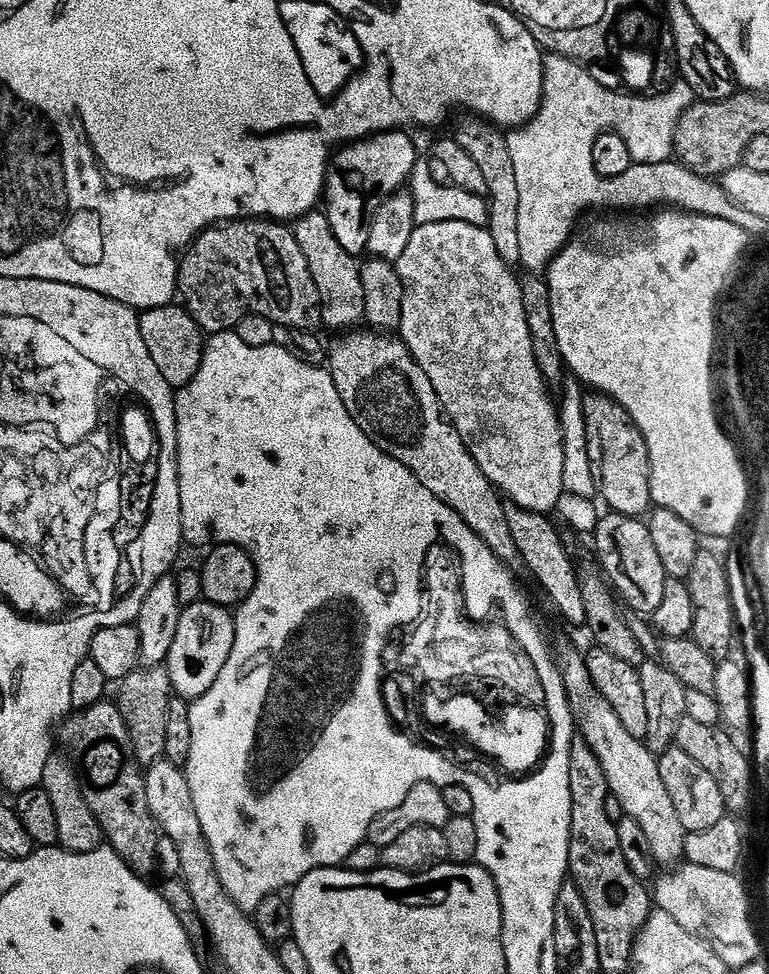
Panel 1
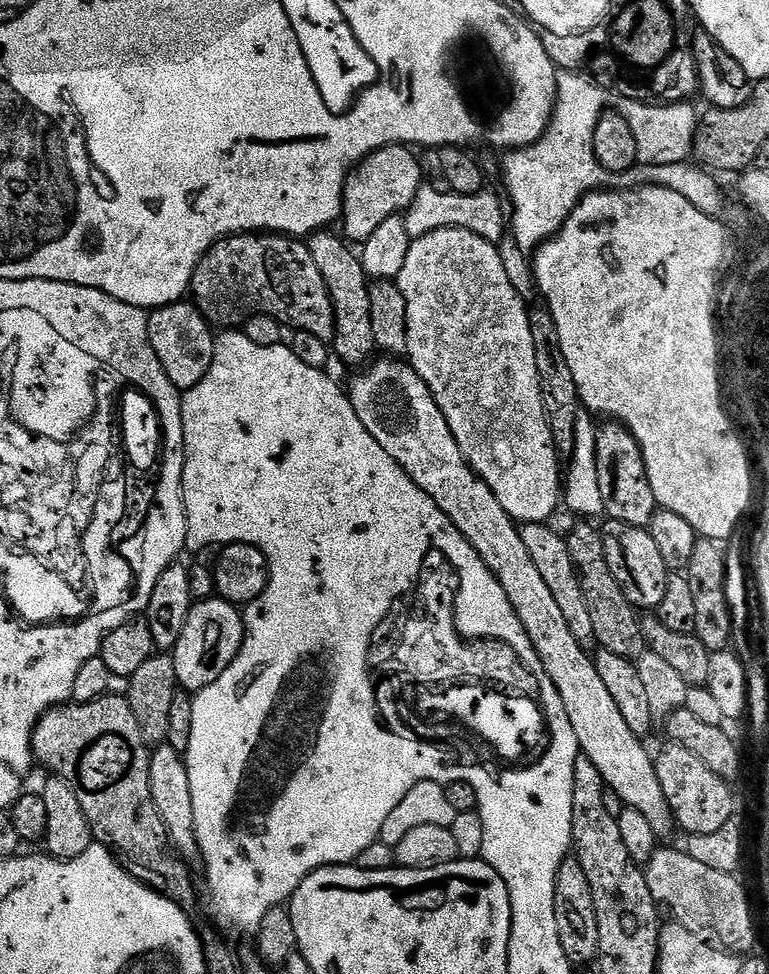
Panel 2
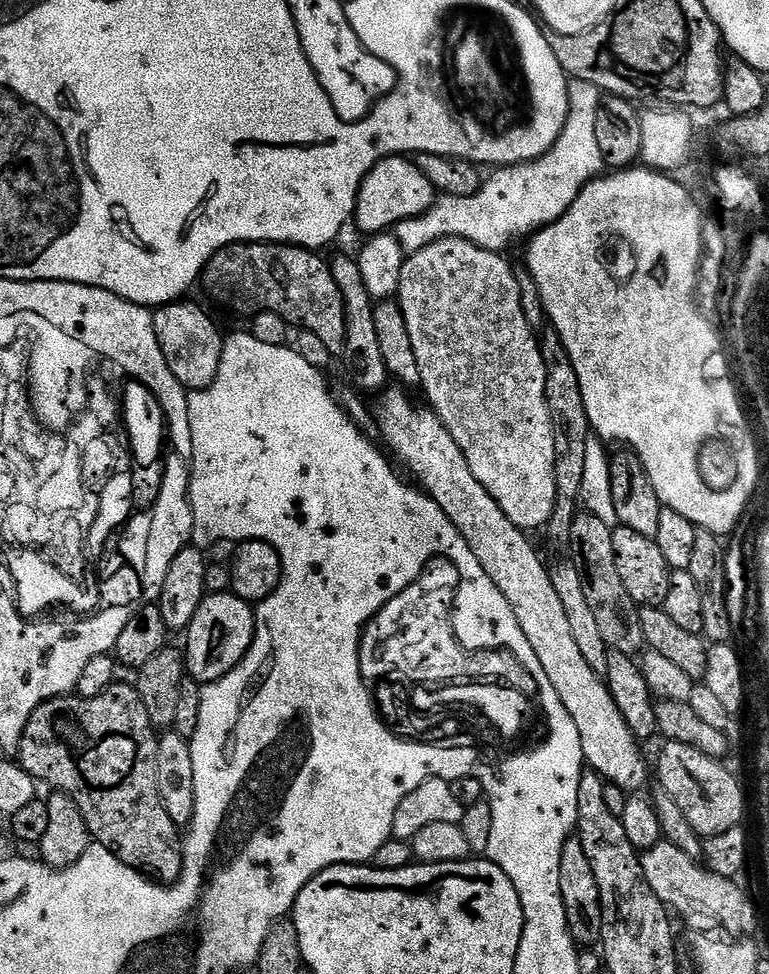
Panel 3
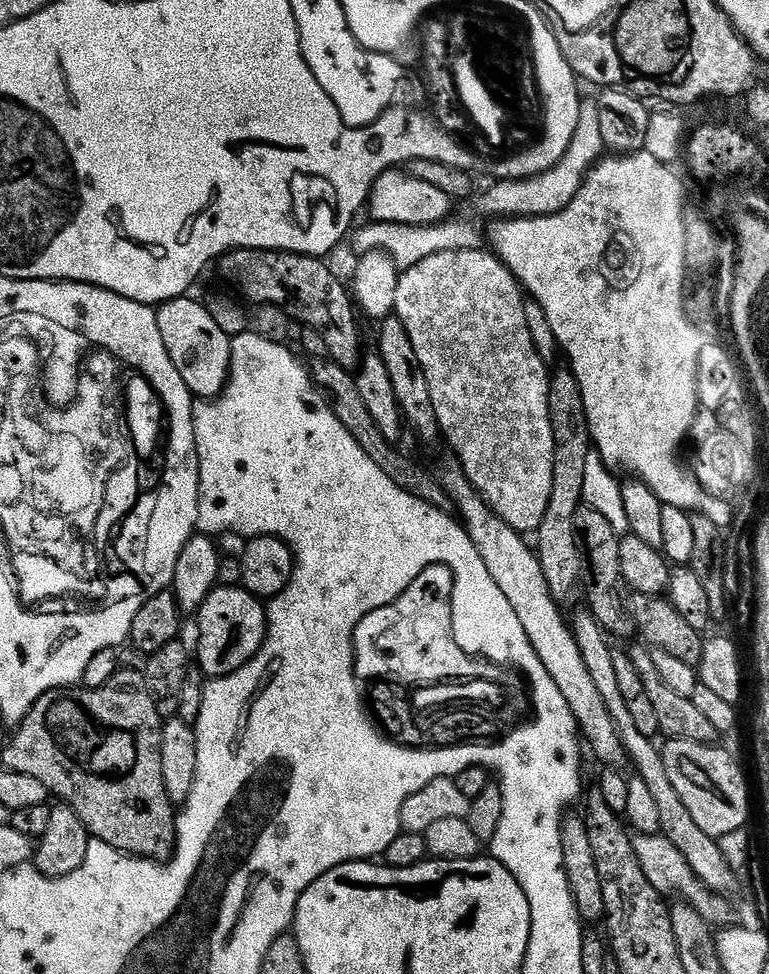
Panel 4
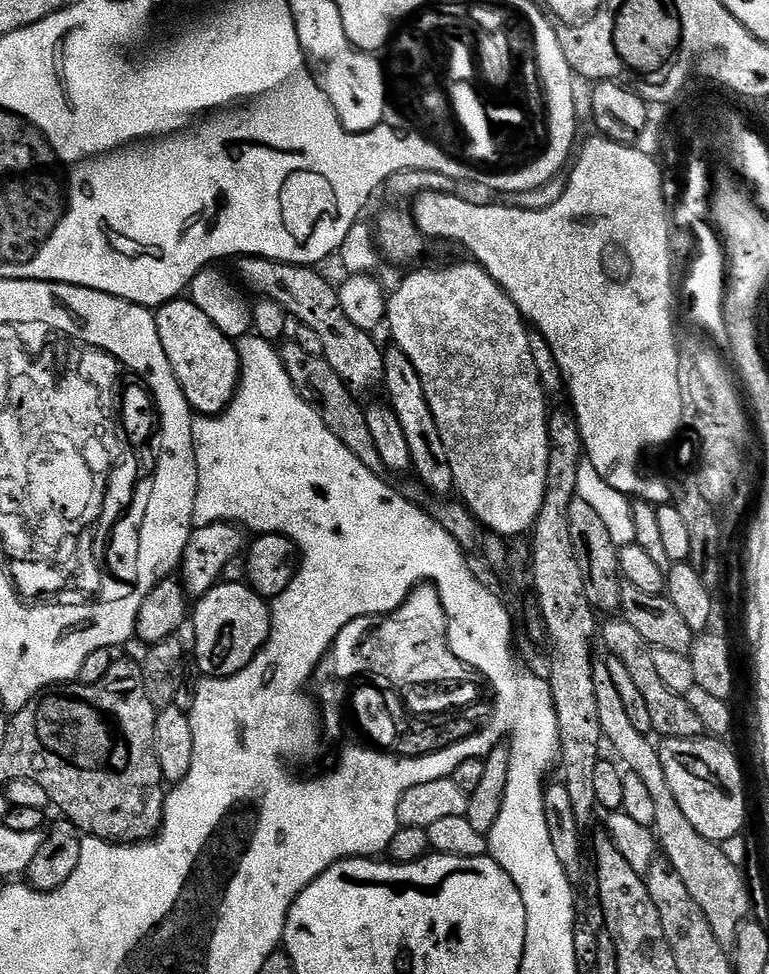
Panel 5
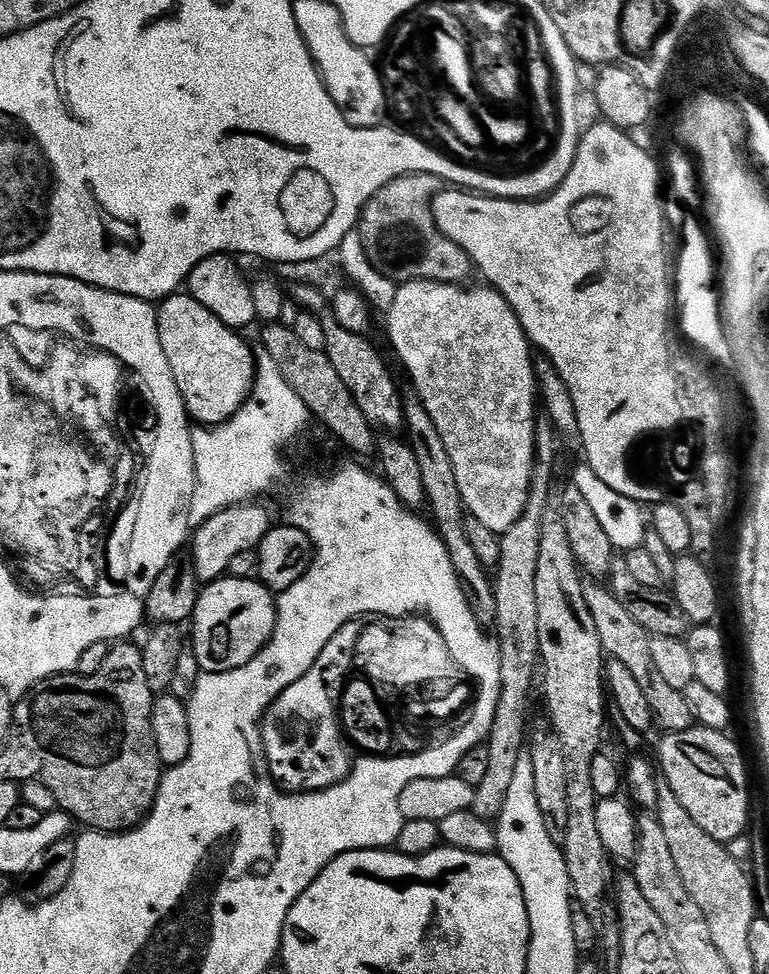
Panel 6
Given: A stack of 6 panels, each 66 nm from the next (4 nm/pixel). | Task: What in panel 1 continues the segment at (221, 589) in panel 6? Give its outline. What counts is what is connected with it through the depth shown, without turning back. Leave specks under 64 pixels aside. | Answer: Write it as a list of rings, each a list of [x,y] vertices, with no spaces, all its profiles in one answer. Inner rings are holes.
[[[207,602],[187,605],[180,613],[178,634],[174,634],[174,646],[170,646],[166,661],[173,693],[187,702],[202,698],[202,694],[218,682],[226,658],[230,658],[230,650],[234,650],[235,637],[236,621],[229,609]]]

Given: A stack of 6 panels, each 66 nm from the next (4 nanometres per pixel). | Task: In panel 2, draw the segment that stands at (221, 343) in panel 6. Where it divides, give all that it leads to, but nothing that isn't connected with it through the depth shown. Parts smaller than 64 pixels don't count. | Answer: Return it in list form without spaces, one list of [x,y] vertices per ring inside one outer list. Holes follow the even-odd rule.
[[[181,302],[155,309],[148,317],[148,341],[158,354],[158,362],[162,362],[162,370],[166,370],[176,388],[187,390],[208,379],[216,336],[195,303]]]

